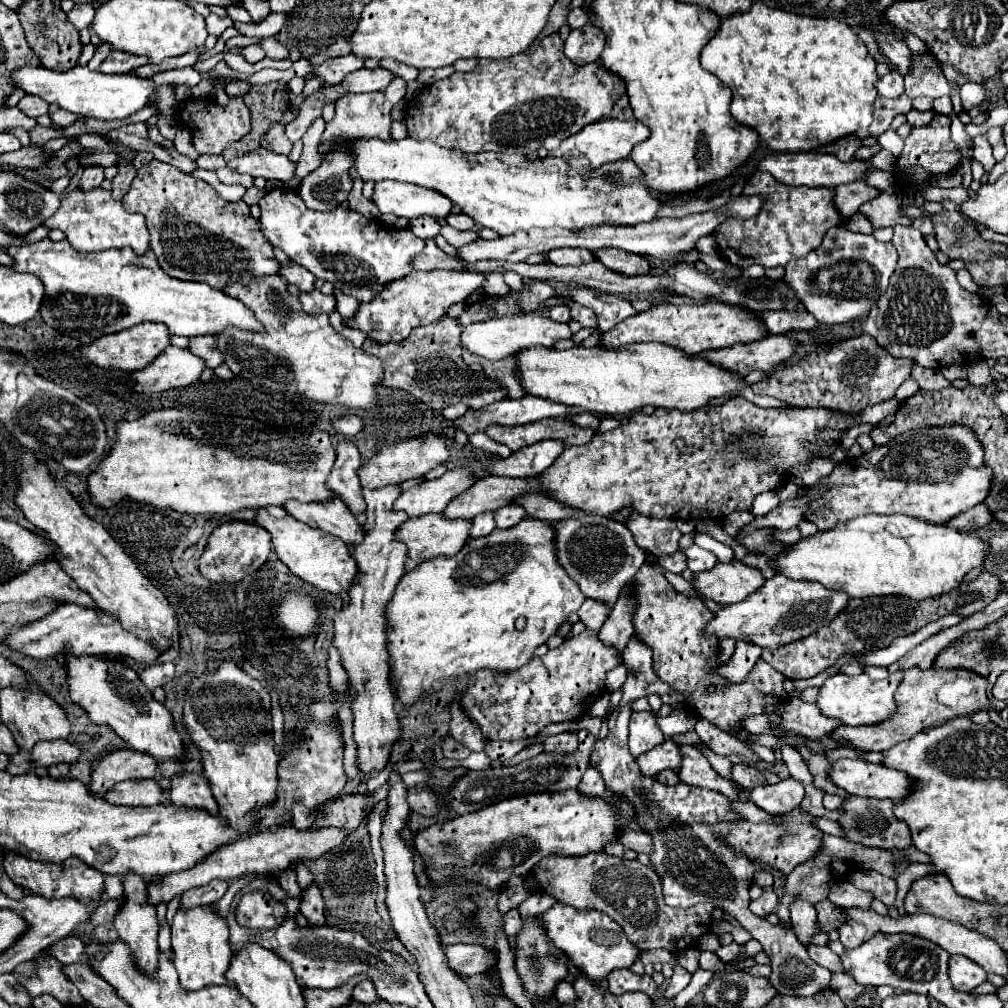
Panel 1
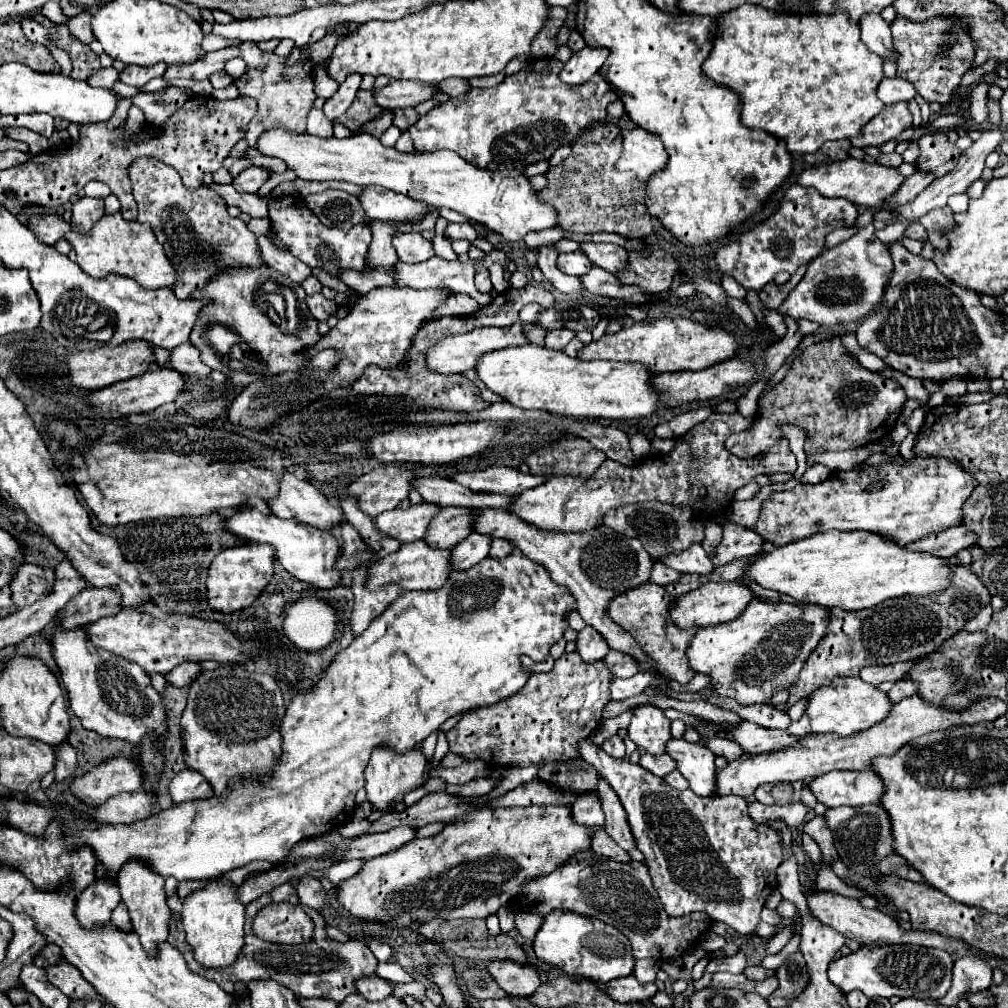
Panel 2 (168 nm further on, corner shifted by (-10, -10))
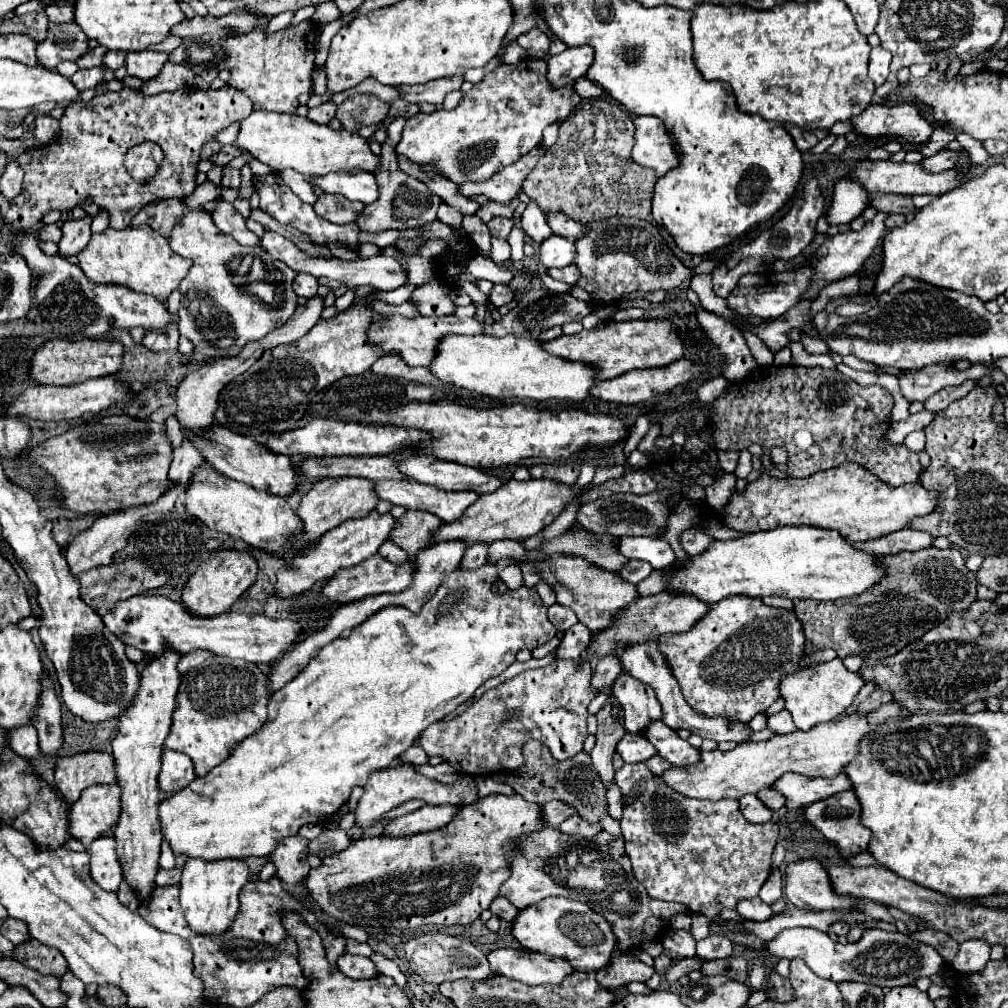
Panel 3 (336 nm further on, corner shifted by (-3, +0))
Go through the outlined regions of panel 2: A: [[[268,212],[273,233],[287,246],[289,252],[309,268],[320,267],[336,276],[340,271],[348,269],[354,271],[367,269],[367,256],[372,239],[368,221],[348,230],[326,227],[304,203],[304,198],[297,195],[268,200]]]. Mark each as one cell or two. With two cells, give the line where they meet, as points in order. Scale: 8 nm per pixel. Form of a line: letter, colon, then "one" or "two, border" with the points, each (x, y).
A: one

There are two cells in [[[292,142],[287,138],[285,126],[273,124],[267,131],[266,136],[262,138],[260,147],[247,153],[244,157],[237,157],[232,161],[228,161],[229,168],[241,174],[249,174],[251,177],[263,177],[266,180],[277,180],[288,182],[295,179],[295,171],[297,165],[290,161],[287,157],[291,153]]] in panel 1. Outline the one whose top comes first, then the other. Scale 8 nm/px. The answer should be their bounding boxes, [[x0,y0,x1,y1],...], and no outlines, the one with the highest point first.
[[261,124,292,156],[228,145,297,182]]

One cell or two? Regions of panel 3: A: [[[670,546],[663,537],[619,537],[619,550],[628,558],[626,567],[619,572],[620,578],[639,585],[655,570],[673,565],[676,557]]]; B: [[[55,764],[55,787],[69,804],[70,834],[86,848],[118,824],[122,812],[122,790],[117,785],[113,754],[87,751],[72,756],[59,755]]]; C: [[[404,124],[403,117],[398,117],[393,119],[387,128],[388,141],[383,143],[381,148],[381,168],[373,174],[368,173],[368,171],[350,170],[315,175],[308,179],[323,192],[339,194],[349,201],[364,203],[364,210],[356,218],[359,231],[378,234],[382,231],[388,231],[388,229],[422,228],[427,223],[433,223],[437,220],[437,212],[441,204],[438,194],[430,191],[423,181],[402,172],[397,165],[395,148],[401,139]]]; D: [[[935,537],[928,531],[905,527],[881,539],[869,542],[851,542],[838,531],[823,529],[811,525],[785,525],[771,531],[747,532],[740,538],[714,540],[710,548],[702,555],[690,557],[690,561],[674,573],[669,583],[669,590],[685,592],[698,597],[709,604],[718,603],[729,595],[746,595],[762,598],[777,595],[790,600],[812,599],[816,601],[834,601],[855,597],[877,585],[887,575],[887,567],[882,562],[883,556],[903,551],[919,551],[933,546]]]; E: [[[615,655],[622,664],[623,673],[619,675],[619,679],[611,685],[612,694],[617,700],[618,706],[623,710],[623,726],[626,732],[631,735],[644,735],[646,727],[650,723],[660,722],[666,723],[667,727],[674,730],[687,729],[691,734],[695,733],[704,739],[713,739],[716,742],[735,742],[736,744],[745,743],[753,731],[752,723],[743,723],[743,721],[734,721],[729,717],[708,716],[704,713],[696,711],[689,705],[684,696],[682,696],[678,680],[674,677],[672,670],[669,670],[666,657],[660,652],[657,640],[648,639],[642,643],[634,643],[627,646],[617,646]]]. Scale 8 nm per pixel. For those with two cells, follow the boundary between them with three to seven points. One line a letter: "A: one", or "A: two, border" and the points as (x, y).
A: two, border (628, 560), (645, 560), (655, 569)
B: two, border (116, 783), (91, 785), (70, 806)
C: two, border (373, 174), (379, 195), (374, 202), (364, 206)
D: two, border (852, 543), (868, 552), (882, 556)
E: two, border (623, 670), (651, 688), (661, 707), (662, 719)

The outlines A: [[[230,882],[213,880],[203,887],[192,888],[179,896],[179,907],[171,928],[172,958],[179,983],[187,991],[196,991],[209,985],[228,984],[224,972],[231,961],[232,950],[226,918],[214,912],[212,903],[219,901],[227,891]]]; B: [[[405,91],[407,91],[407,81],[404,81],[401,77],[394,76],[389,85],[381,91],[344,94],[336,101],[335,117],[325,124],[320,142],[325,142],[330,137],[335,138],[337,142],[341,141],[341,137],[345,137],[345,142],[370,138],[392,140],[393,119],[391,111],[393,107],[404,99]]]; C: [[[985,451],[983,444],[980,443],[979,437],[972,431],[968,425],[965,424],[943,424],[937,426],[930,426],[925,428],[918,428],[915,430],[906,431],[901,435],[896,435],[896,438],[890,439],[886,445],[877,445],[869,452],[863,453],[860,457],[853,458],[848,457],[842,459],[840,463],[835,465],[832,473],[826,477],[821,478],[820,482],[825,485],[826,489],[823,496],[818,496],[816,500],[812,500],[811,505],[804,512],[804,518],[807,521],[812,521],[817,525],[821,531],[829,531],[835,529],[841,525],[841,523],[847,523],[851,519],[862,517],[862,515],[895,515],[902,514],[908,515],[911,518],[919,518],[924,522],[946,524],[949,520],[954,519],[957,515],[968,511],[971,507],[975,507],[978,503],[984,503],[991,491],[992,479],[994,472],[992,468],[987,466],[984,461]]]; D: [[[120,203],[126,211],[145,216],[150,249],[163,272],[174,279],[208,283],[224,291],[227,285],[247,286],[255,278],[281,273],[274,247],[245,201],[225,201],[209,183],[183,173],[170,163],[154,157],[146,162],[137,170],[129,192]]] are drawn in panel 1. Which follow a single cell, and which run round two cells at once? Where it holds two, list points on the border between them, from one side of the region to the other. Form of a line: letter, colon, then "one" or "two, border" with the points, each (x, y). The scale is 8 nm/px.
A: two, border (211, 906), (204, 904), (187, 910), (178, 910)
B: one
C: one
D: one

